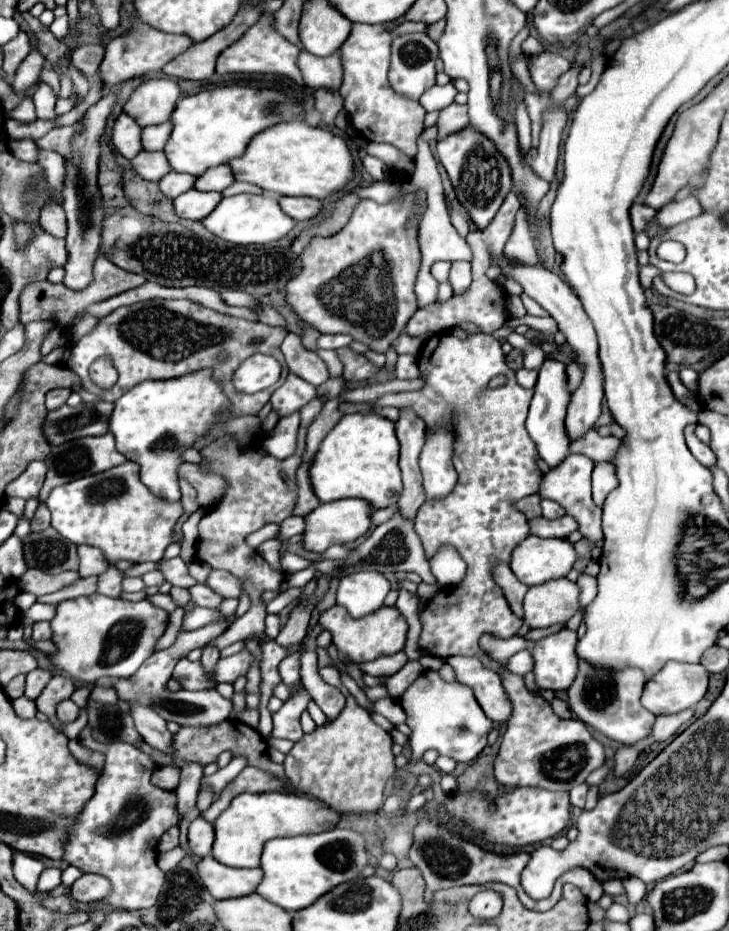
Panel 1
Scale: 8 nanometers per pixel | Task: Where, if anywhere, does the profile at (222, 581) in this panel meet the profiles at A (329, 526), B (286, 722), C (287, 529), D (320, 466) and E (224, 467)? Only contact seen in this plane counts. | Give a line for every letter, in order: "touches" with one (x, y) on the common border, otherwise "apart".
A: apart
B: apart
C: apart
D: apart
E: touches (231, 574)

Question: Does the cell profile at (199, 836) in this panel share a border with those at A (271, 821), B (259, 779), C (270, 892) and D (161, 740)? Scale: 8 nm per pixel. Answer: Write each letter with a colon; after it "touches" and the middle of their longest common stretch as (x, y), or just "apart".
A: touches (214, 837)
B: touches (206, 818)
C: apart
D: apart

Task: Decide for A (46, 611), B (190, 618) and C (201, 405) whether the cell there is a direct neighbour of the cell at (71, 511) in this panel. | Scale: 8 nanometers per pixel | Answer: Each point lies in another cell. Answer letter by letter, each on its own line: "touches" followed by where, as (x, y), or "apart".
A: apart
B: apart
C: touches (147, 486)

